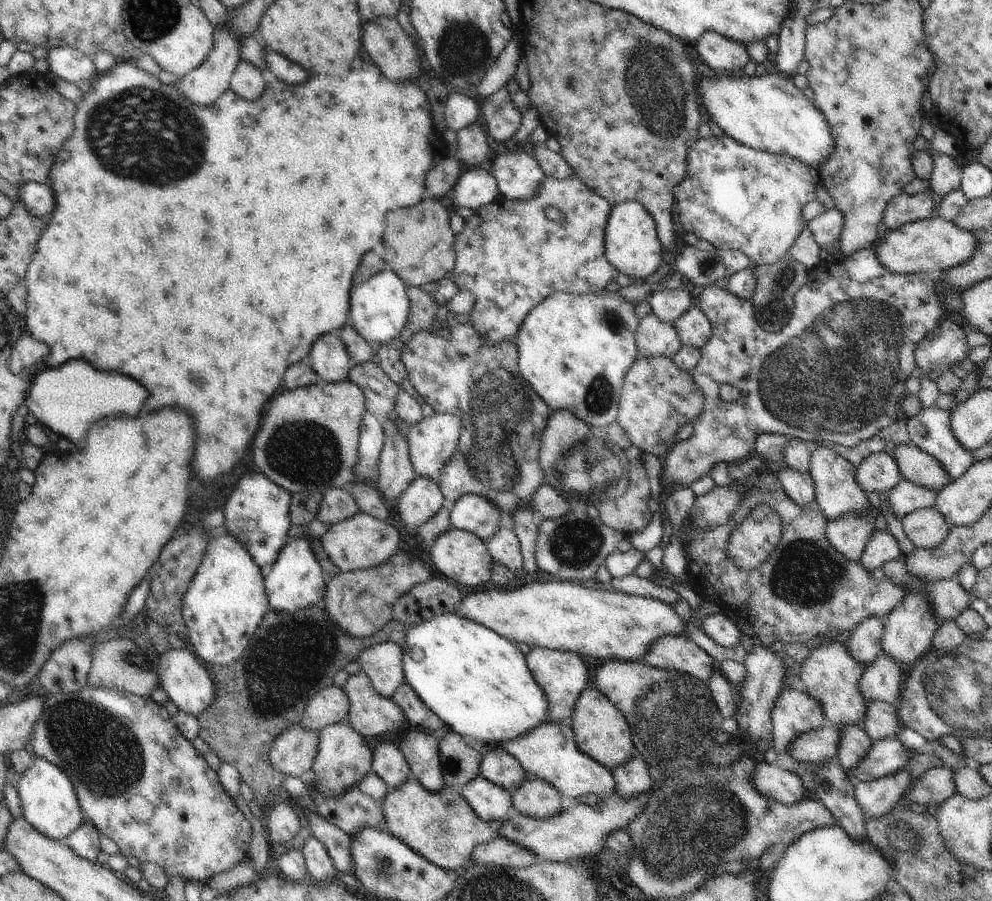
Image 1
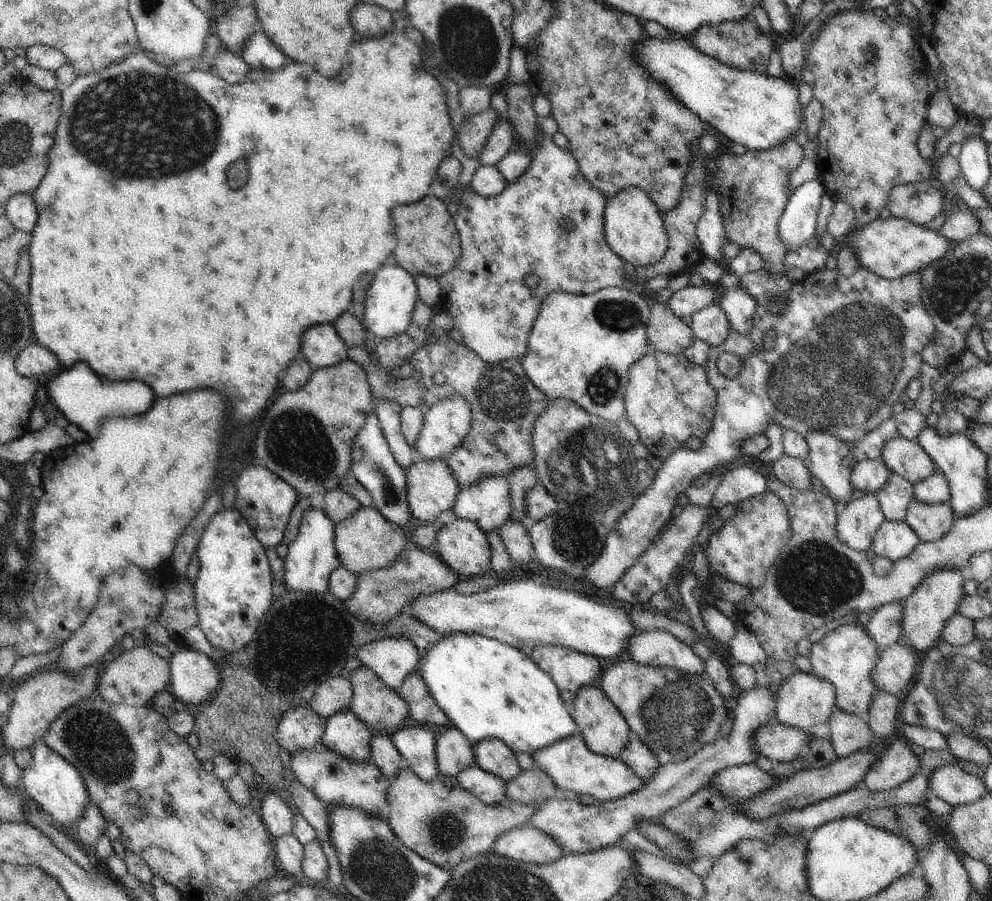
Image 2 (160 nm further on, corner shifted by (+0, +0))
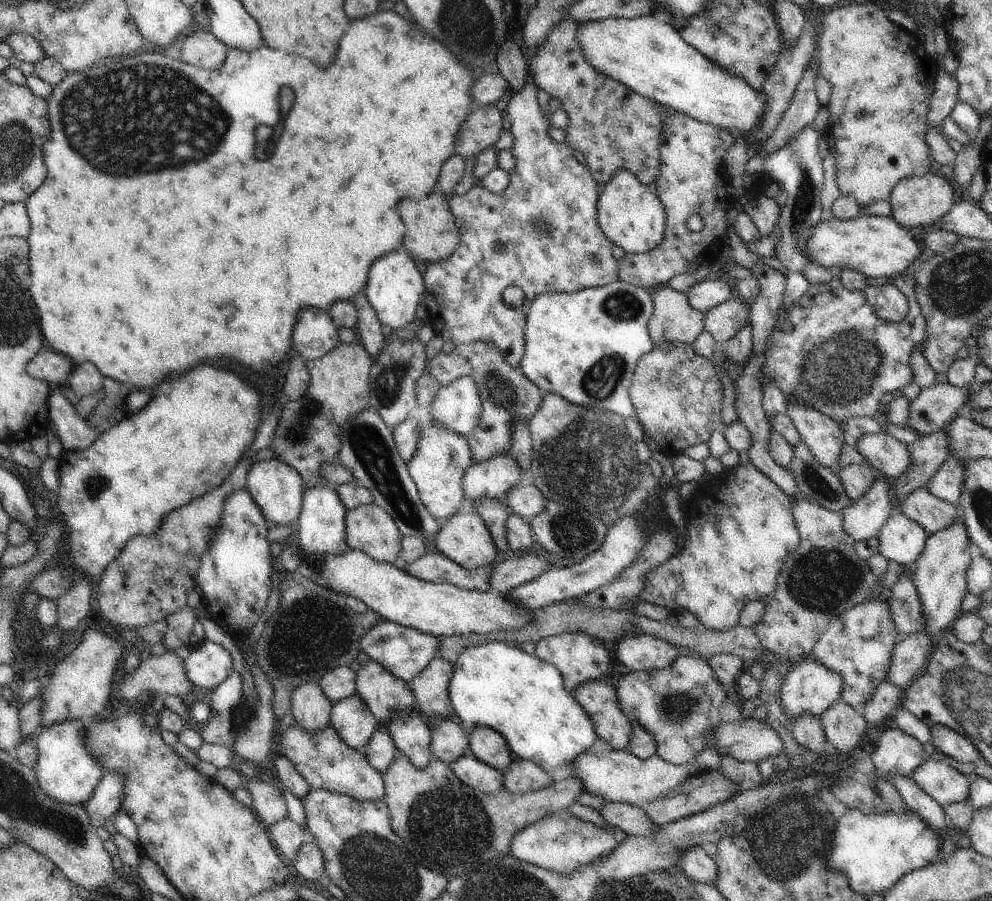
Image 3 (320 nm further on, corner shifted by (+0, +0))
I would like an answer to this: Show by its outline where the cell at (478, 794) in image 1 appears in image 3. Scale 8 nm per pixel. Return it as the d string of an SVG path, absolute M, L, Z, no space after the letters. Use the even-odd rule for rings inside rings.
M472 752L464 753L449 765L463 783L477 791L495 795L504 788L504 772L487 765L483 760L476 758Z

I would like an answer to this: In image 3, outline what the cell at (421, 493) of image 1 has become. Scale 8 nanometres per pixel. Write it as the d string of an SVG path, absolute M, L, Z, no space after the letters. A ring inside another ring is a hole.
M432 421L420 422L419 441L416 452L407 464L408 472L419 490L420 500L435 519L450 518L466 509L463 476L473 465L469 438L453 430L443 429Z

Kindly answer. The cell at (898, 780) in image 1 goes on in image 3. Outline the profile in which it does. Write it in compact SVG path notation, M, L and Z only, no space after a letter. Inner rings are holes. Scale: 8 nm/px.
M900 727L882 733L871 756L876 774L884 778L900 773L910 777L927 758L929 747Z

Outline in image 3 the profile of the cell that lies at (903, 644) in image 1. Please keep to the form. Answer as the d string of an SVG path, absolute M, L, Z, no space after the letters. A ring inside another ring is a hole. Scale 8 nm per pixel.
M957 518L948 528L940 532L929 535L924 550L917 560L917 570L914 578L916 588L918 589L921 601L923 602L927 625L924 633L931 636L931 640L938 640L940 634L946 629L950 629L953 622L959 617L961 604L967 593L967 570L972 560L970 552L970 537L967 526L962 518Z

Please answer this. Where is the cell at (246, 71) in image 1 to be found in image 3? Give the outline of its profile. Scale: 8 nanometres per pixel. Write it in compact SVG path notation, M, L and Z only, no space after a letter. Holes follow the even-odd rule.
M199 30L193 33L187 33L187 37L184 38L180 45L180 49L175 50L175 55L181 61L187 62L188 64L202 67L203 69L216 70L221 68L225 63L228 47L214 36L210 30Z

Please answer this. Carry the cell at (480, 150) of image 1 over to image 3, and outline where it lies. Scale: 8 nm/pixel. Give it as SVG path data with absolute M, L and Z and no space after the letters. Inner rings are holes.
M495 104L475 108L460 126L456 138L456 155L462 155L465 160L476 157L498 142L505 126L506 119Z

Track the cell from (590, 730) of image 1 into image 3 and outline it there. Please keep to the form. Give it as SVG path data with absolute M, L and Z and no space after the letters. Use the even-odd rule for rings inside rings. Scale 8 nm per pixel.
M610 680L585 682L574 691L574 696L593 720L599 738L616 751L624 750L633 728L619 705L617 690Z

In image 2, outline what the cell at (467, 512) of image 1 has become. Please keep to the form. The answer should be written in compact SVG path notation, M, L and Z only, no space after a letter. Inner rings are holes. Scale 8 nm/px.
M490 475L462 489L453 511L458 518L476 522L485 533L499 529L513 511L508 475Z

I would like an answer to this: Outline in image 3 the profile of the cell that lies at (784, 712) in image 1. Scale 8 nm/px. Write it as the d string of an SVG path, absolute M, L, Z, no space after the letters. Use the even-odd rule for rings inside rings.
M812 657L800 659L795 662L781 686L784 715L793 720L802 713L810 713L820 717L835 700L841 698L843 686L842 674L828 669L826 665Z

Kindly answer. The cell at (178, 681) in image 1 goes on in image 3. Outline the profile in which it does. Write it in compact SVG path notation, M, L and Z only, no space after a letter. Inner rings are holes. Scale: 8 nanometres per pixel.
M209 639L192 647L184 664L194 688L204 690L216 690L235 670L232 654Z

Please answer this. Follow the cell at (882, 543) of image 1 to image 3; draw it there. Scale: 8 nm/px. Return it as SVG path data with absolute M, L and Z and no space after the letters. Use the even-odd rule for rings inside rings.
M904 513L891 514L877 536L879 553L910 567L924 550L929 534Z

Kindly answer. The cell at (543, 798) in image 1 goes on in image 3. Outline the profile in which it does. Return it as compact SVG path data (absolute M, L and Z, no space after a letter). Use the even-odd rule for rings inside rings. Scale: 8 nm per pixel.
M515 757L503 773L503 779L503 786L519 795L539 791L553 783L551 775L537 764Z

